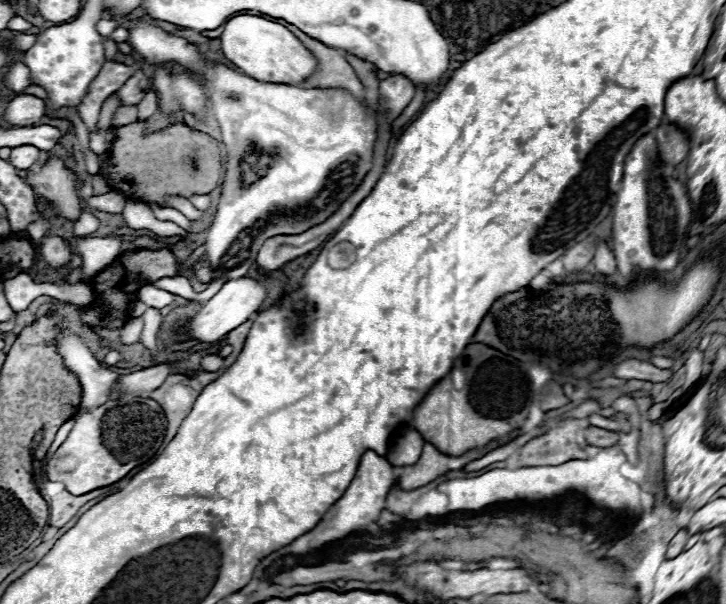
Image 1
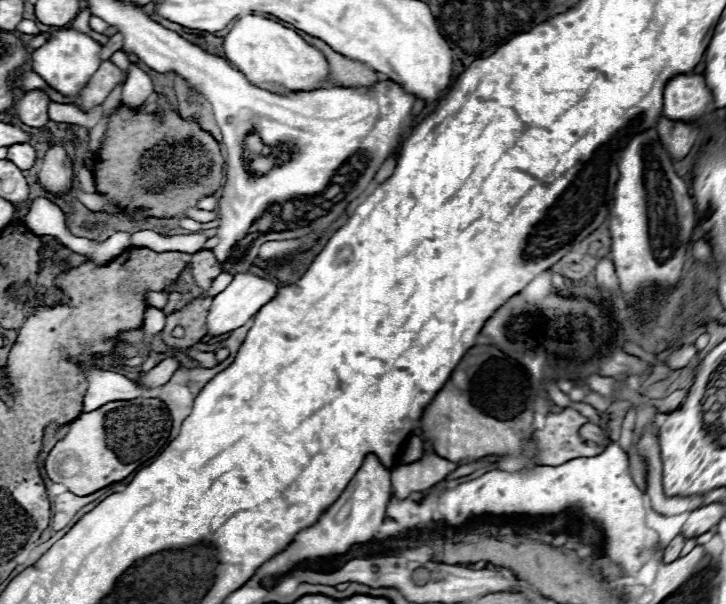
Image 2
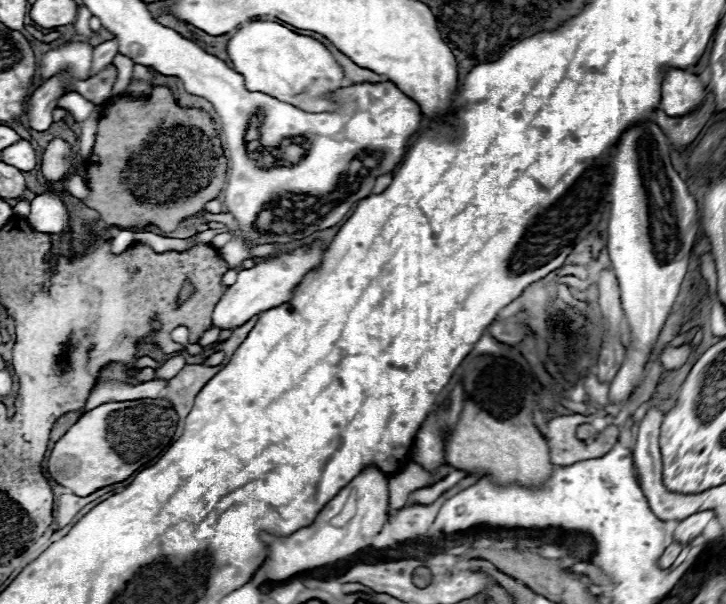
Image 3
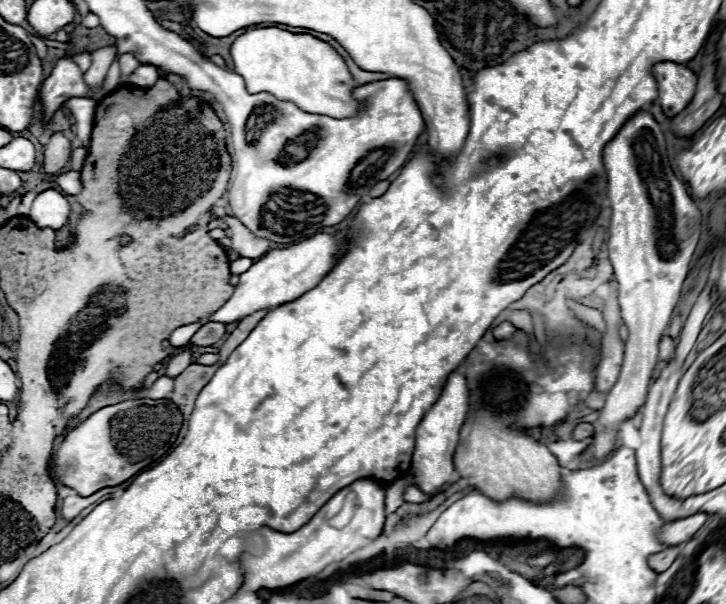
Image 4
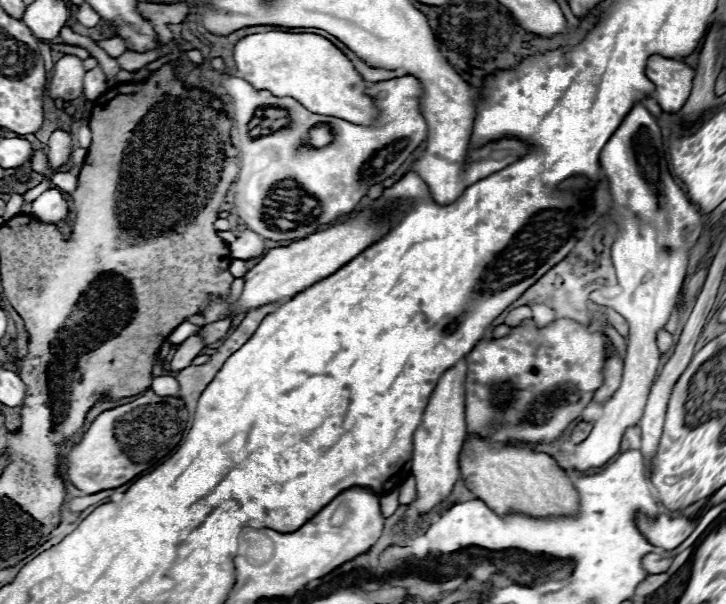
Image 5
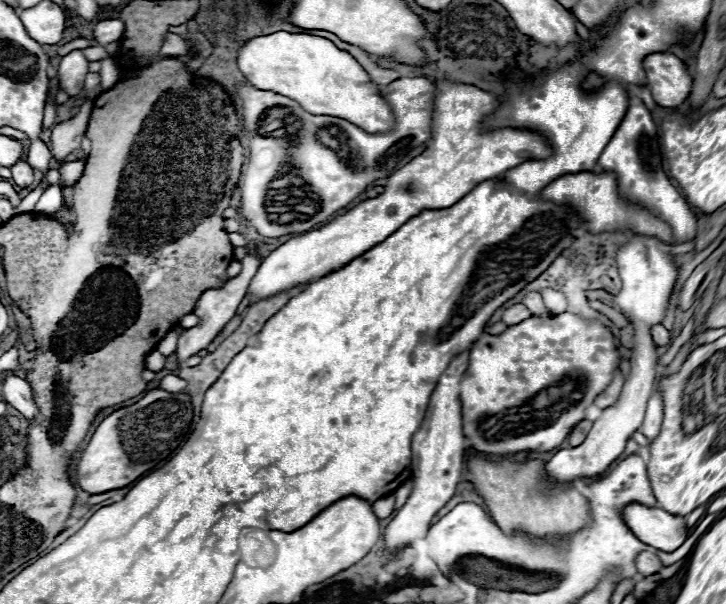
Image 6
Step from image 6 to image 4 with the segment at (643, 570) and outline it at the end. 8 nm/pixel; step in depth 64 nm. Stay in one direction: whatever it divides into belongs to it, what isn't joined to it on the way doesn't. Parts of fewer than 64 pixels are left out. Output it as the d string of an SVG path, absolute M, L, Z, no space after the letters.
M668 546L666 550L662 550L662 552L654 554L654 556L650 556L648 564L650 564L652 570L664 572L664 570L670 568L670 564L678 558L678 554L680 554L680 546Z

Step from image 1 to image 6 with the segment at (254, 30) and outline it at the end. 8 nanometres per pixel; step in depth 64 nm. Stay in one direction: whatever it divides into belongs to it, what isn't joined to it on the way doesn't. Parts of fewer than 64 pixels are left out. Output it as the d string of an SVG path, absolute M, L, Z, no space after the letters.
M284 30L250 38L238 50L238 68L254 88L270 90L280 96L288 96L288 98L296 100L310 114L342 118L342 120L348 120L372 134L388 132L394 126L394 116L390 112L390 106L384 102L384 98L380 96L380 92L378 92L376 84L370 80L370 76L362 70L362 66L348 52L336 48L326 38L320 38L314 34L290 34Z

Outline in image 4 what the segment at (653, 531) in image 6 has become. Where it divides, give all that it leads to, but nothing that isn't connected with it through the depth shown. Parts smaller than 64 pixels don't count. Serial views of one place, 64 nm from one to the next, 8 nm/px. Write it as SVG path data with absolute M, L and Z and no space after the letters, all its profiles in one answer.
M700 512L700 514L694 514L694 516L682 518L682 520L666 522L662 532L660 532L660 540L666 546L676 546L676 544L688 542L706 524L706 520L708 520L708 514Z

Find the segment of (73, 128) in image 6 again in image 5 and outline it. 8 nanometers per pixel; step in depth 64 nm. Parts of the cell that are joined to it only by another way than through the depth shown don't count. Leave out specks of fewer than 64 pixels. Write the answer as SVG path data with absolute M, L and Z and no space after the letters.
M56 130L52 132L50 140L48 140L48 164L52 170L64 166L70 158L72 152L72 136L64 130Z

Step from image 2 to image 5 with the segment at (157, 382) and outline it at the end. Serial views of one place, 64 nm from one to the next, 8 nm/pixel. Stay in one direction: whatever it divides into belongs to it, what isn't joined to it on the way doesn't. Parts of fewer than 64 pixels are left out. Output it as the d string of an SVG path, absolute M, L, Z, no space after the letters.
M198 332L194 336L190 336L186 342L182 342L170 362L170 372L180 372L184 370L184 366L190 366L192 360L200 354L200 350L204 348L206 344L202 342L202 338L198 336Z

